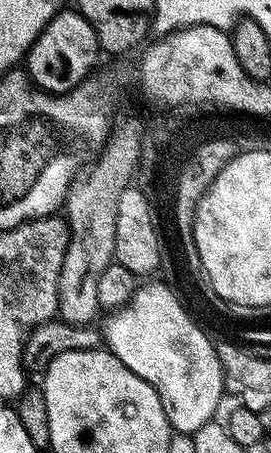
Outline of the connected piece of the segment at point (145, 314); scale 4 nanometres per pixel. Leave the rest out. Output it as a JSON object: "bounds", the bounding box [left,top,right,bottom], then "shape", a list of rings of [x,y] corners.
{"bounds":[103,281,225,435],"shape":[[[151,281],[148,285],[140,284],[126,304],[115,309],[110,316],[103,329],[107,336],[106,348],[111,350],[114,357],[121,359],[121,363],[125,363],[129,371],[145,379],[145,383],[149,383],[153,391],[157,391],[172,430],[194,435],[198,429],[205,427],[205,423],[212,421],[219,409],[219,400],[225,397],[223,368],[215,350],[215,341],[206,337],[208,334],[204,326],[192,316],[182,300],[179,302],[178,295],[159,281]]]}

